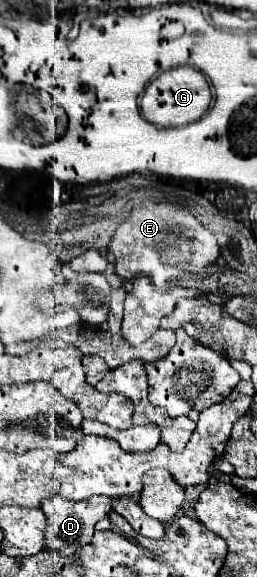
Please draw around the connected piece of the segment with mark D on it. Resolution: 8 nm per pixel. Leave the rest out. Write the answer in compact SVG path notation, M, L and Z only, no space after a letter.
M53 496L43 502L41 510L47 516L47 530L45 530L45 548L55 550L61 556L75 556L81 546L85 546L91 536L95 524L105 518L111 510L111 498L107 496L91 496L81 502L71 502L61 496Z

